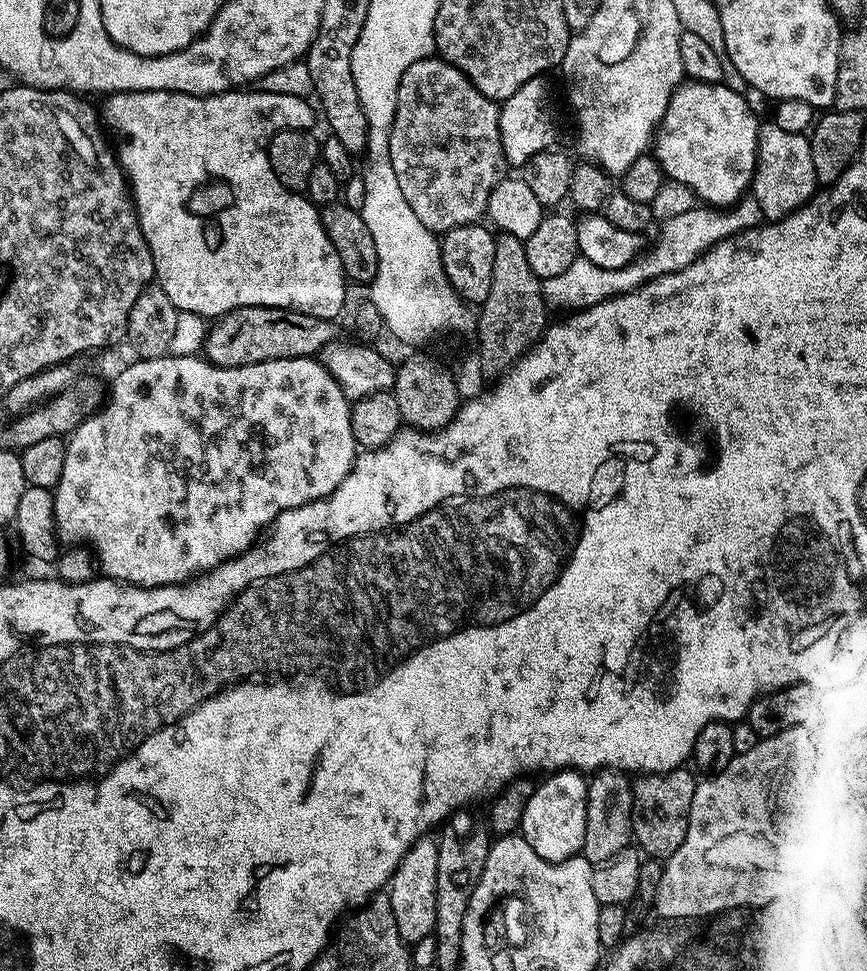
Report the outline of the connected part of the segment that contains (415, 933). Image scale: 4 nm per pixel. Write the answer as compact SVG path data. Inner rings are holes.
M424 834L416 843L408 849L407 854L398 862L398 866L392 871L392 878L386 885L386 898L384 898L389 916L392 917L392 930L401 945L411 946L429 931L432 927L432 915L434 914L434 866L438 858L439 835L428 836Z

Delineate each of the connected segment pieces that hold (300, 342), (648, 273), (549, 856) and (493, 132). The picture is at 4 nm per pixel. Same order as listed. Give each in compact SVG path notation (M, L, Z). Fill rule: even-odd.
M239 308L219 317L215 324L213 332L211 329L207 333L202 352L212 364L227 368L286 358L316 358L326 345L335 344L338 340L336 320L318 318L289 308Z
M741 198L727 210L717 210L711 206L691 208L686 210L686 214L678 214L678 218L670 218L659 225L660 241L657 242L652 257L648 257L648 254L641 255L639 259L622 266L621 269L600 269L586 259L577 258L570 270L566 270L566 274L558 274L543 281L544 303L553 309L564 308L569 304L572 310L583 310L592 304L601 304L611 296L623 296L624 293L633 292L634 289L647 284L649 280L680 272L703 256L709 248L713 248L716 241L726 240L737 232L746 231L747 228L755 228L761 220L758 202L751 198Z
M561 774L539 781L536 789L523 804L518 834L543 860L561 860L580 851L585 785L572 774Z
M429 58L414 62L414 66L410 66L406 70L406 74L402 74L402 82L398 82L398 106L394 110L394 122L390 126L390 166L394 166L394 178L398 178L398 187L402 189L402 198L406 198L406 202L410 202L410 210L414 210L418 222L422 222L422 226L426 226L434 234L443 234L458 226L477 223L487 211L488 199L494 186L498 186L498 182L505 179L506 176L506 172L504 172L506 161L500 133L500 104L486 98L486 94L482 94L478 90L478 86L474 86L474 82L470 78L466 78L466 74L462 74L462 70L446 63L445 60Z

